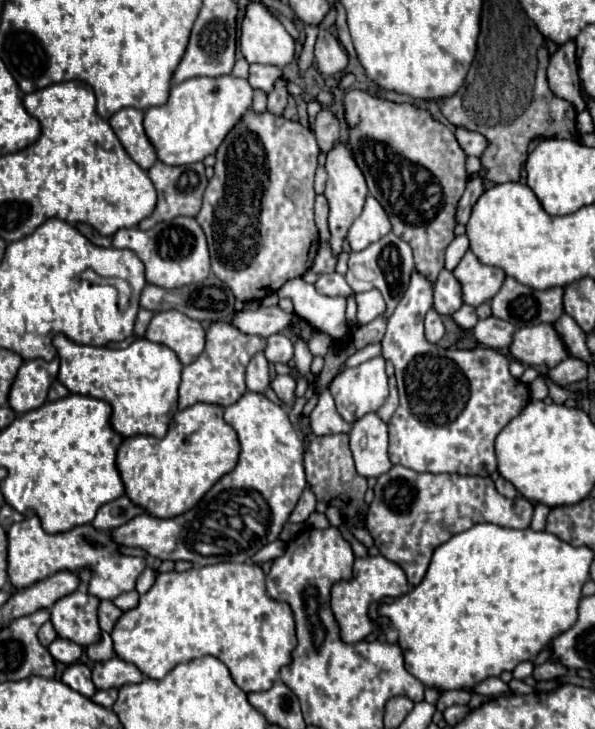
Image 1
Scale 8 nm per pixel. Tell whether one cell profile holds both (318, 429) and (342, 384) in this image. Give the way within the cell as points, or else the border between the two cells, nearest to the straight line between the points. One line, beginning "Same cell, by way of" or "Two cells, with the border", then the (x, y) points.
Two cells, with the border (328, 388), (330, 394), (334, 397), (338, 414), (351, 425)

